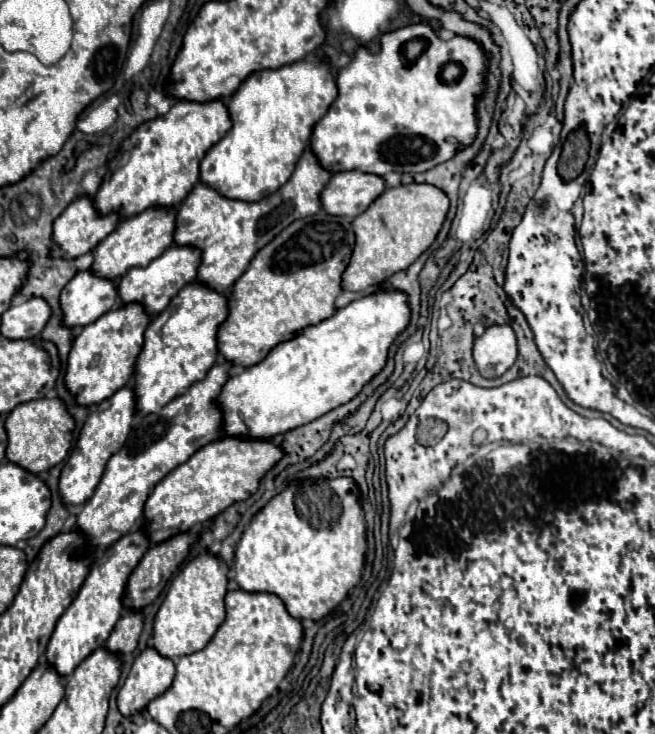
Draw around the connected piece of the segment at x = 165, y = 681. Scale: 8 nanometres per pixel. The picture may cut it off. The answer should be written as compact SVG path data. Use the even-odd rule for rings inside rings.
M155 648L143 650L137 656L123 688L117 694L119 712L123 716L133 716L145 710L147 704L155 700L155 696L161 696L163 692L167 692L167 688L171 688L173 678L173 660L159 656Z

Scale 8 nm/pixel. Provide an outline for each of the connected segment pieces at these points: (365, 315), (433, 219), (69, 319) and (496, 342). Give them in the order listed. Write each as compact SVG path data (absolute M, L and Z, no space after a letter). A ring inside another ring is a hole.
M379 290L353 300L327 320L303 328L295 334L295 338L277 344L259 364L241 368L231 374L217 400L225 416L223 434L251 440L273 438L331 412L331 408L337 408L339 404L347 404L347 400L353 400L363 390L363 384L367 384L371 376L377 376L385 368L393 340L409 326L409 322L409 294L401 290Z
M401 184L387 188L363 214L353 220L357 246L351 262L343 274L343 290L363 292L369 286L379 286L395 272L411 266L437 238L445 216L449 212L449 198L433 184Z
M93 270L77 272L61 292L61 308L65 326L87 326L109 312L119 298L117 284L111 278L93 274Z
M491 326L475 338L475 366L483 378L503 376L517 360L517 340L511 326Z

